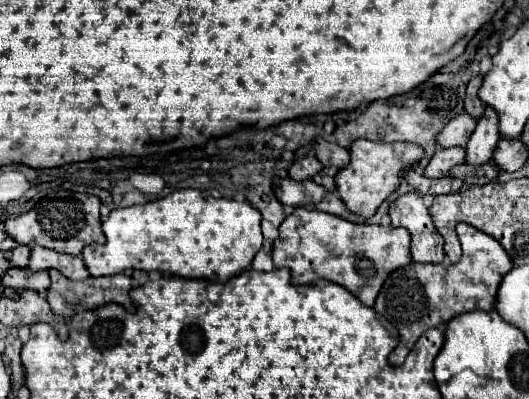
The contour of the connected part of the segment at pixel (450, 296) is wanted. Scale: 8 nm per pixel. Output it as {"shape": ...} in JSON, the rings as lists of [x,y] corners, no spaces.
{"shape":[[[458,224],[458,238],[462,240],[462,258],[456,264],[416,264],[394,270],[374,304],[374,310],[390,320],[400,332],[400,346],[388,356],[392,366],[402,366],[406,354],[412,350],[416,340],[430,328],[444,328],[454,316],[482,310],[490,312],[496,302],[496,292],[502,278],[512,270],[512,262],[498,240],[472,228],[470,224]]]}

